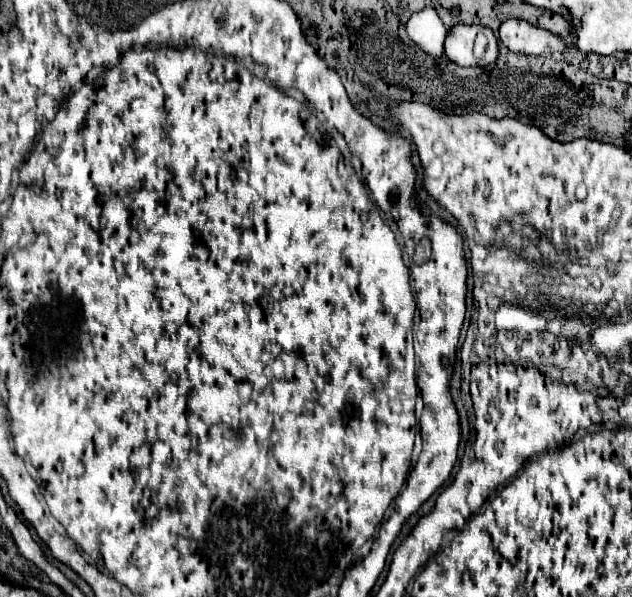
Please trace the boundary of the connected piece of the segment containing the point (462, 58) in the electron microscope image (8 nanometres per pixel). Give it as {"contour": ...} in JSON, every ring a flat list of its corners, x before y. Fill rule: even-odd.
{"contour":[[457,24,447,36,445,52,463,68,493,68,499,60,499,40,491,28]]}

